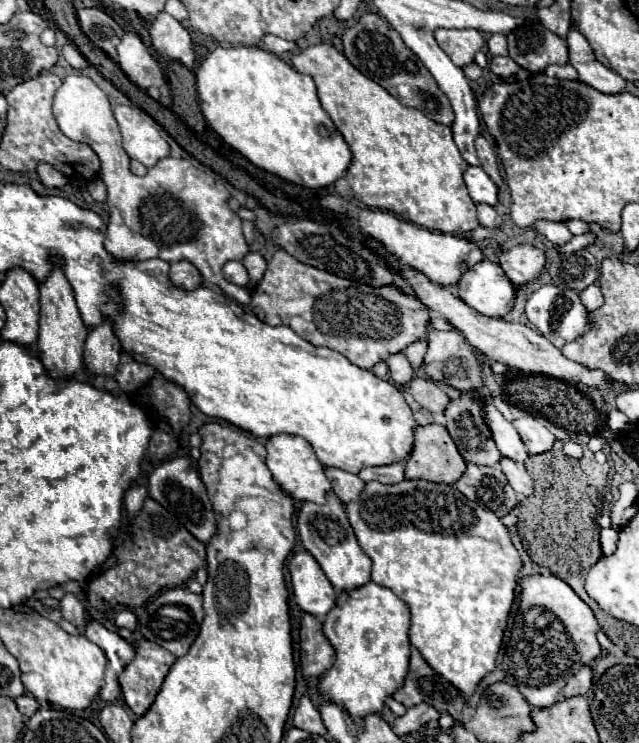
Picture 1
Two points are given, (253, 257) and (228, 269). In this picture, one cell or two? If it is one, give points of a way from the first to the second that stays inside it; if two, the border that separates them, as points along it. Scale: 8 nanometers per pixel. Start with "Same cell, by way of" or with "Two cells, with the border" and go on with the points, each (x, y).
Two cells, with the border (242, 261), (243, 266), (245, 266), (245, 268), (247, 269), (250, 278), (249, 283), (246, 287)

